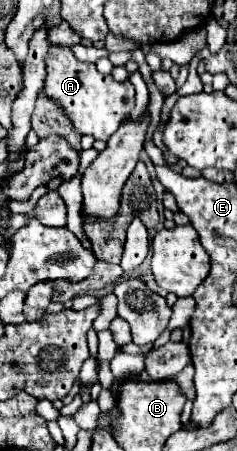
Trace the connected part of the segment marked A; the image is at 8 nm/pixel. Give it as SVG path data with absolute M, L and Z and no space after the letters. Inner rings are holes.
M50 47L50 51L46 53L46 73L46 97L52 99L66 113L74 129L82 135L92 135L94 139L108 141L134 107L134 87L130 81L118 83L112 79L112 75L102 75L94 63L78 61L70 47Z

